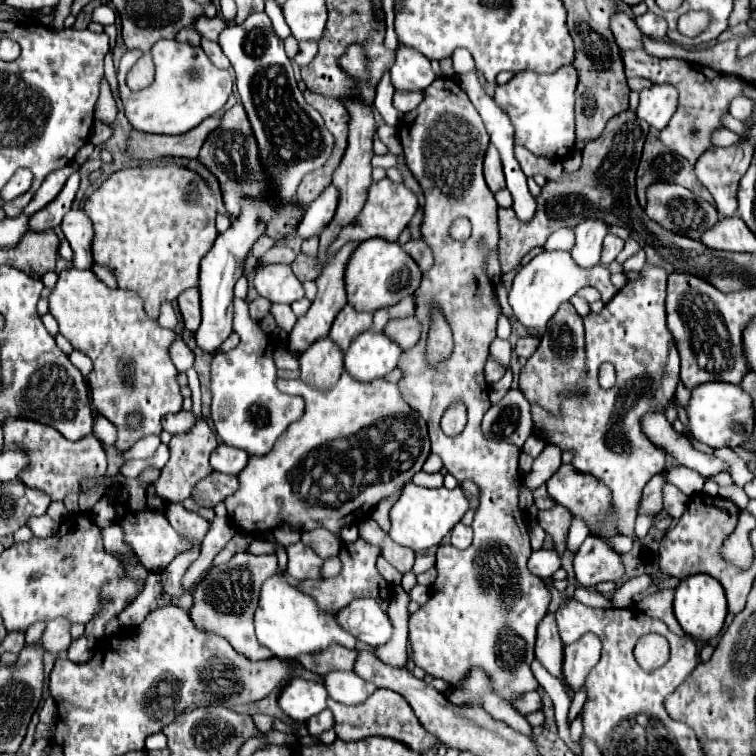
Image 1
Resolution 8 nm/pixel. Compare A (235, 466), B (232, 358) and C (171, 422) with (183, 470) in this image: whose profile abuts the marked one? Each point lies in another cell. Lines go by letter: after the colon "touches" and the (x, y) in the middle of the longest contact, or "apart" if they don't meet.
A: touches (210, 455)
B: touches (217, 436)
C: touches (186, 431)

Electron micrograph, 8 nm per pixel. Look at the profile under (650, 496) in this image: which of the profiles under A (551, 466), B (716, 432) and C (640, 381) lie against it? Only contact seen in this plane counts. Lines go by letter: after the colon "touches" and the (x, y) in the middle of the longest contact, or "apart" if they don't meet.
A: apart
B: apart
C: touches (643, 488)

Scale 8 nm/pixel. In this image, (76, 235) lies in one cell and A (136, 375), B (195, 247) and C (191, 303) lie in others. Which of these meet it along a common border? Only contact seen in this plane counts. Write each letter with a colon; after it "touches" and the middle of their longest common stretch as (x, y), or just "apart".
A: touches (80, 268)
B: touches (93, 234)
C: apart

